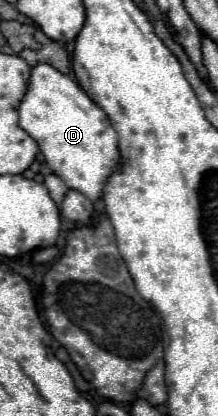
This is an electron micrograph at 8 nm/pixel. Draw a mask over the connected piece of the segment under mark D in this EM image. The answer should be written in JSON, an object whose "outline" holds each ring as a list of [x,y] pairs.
{"outline":[[[49,63],[31,67],[27,91],[19,105],[19,125],[39,143],[49,169],[87,199],[101,197],[103,183],[115,169],[119,159],[117,135],[105,111],[69,75],[57,71]]]}

